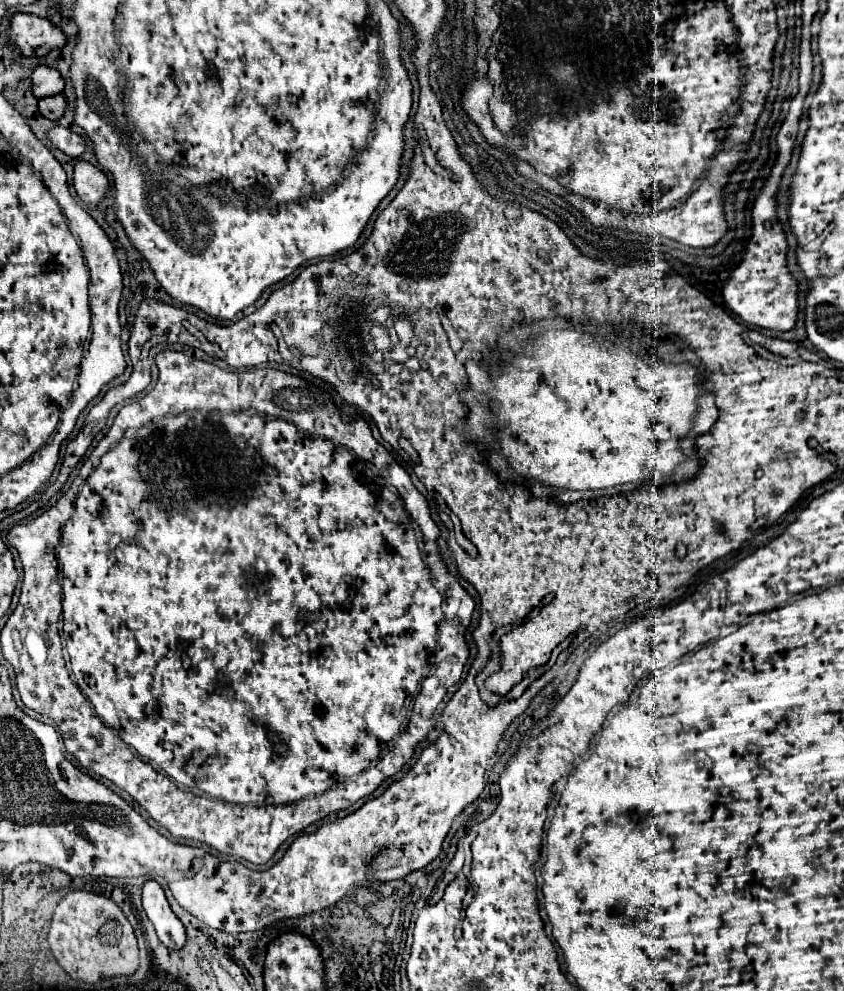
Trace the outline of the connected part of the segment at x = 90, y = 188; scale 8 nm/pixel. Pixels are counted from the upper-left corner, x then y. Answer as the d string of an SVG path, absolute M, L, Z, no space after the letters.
M78 161L74 167L74 189L82 203L98 205L108 189L108 177L88 161Z

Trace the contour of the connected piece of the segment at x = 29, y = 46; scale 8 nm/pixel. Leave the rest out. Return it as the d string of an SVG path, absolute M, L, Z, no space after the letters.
M16 13L8 33L14 47L26 57L44 57L52 49L66 45L66 33L60 27L30 13Z

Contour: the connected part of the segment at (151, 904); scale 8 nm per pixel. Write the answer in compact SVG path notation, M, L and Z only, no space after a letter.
M146 881L142 887L142 903L148 919L152 921L158 939L168 949L182 949L186 943L186 927L172 913L164 889L156 881Z

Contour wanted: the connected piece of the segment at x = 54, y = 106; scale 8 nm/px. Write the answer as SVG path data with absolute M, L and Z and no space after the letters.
M54 95L54 97L44 97L38 101L38 107L40 107L40 113L50 119L50 121L58 121L64 111L66 111L66 99L64 95Z

